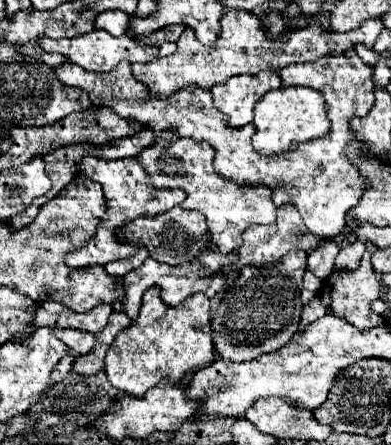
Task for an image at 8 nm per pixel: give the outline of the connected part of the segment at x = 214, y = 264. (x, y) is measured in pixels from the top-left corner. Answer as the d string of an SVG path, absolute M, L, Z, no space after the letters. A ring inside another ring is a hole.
M206 251L204 255L200 255L194 263L184 263L184 265L178 265L178 267L170 267L166 263L158 263L154 259L146 259L138 269L130 271L122 281L124 281L124 287L126 287L126 301L124 301L124 311L126 315L130 315L130 319L136 319L138 317L138 309L140 309L140 303L142 303L142 295L148 287L152 285L158 285L162 289L162 301L170 307L182 303L186 297L194 295L194 293L204 293L208 297L214 297L216 293L220 293L226 285L226 275L222 275L222 267L234 263L234 259L238 259L238 253L228 253L228 255L222 255L222 253L214 253L214 251Z

